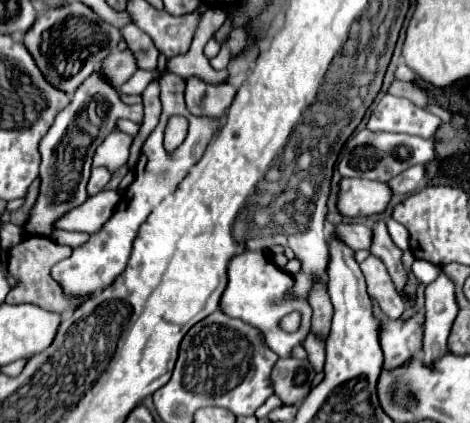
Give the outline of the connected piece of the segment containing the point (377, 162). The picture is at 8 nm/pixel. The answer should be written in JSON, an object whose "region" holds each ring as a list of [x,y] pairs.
{"region":[[[356,131],[344,145],[340,159],[338,159],[338,171],[342,177],[360,177],[360,179],[372,179],[372,181],[390,181],[400,171],[406,171],[414,165],[426,165],[432,159],[436,159],[434,139],[420,139],[414,135],[400,135],[400,133],[376,133],[376,131]]]}

